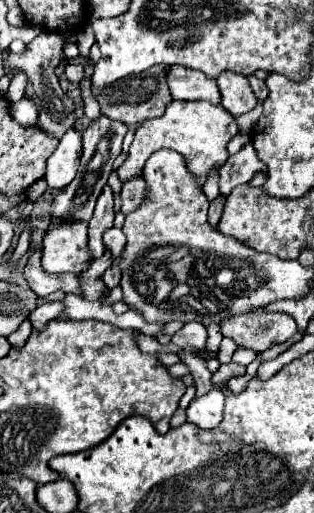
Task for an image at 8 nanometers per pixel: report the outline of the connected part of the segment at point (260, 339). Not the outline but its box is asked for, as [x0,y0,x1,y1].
[222,309,296,353]

